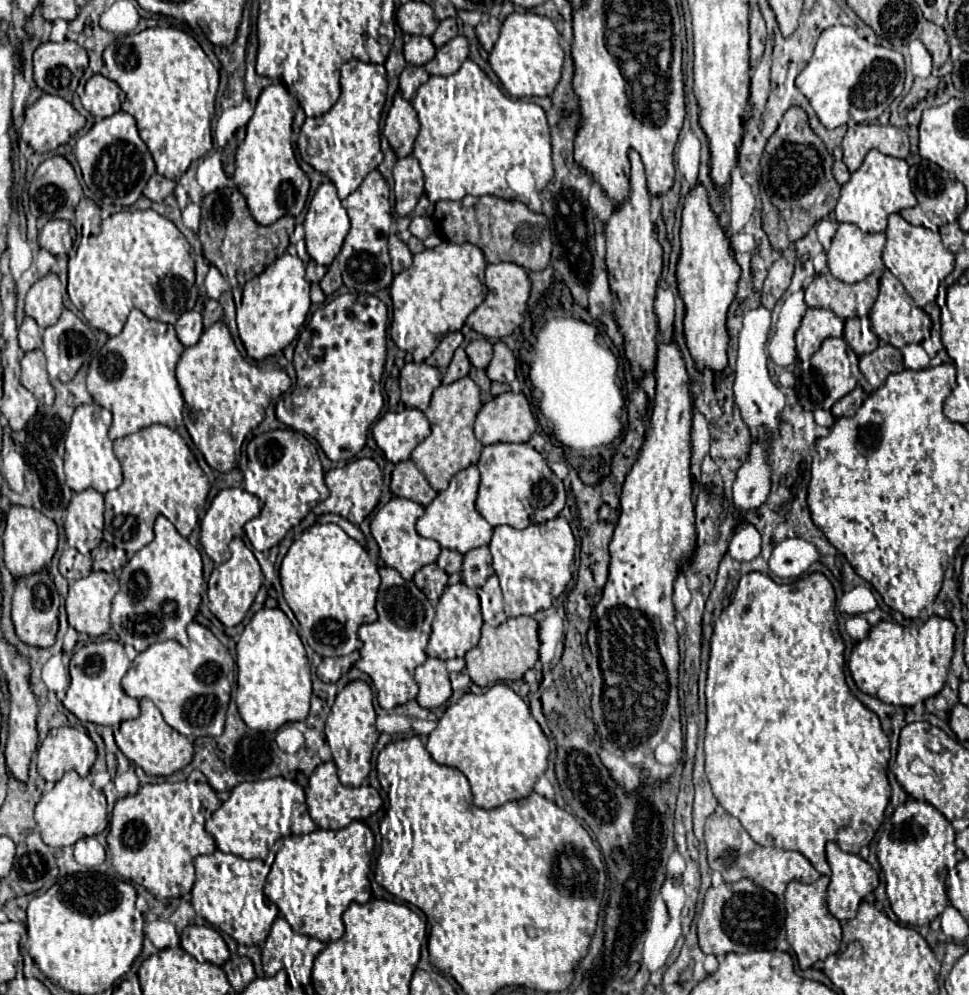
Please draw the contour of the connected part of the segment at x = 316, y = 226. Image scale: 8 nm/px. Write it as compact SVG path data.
M322 182L320 188L316 190L310 208L306 212L306 220L304 220L304 230L306 230L306 250L312 256L312 260L316 264L322 266L330 266L332 260L340 254L340 248L344 244L344 238L350 230L350 220L348 214L344 210L344 206L340 204L340 198L336 194L336 188L332 182Z

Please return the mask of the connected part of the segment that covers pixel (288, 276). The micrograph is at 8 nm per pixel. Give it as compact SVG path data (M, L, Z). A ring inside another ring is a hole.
M286 252L262 274L246 282L242 292L244 294L242 306L236 310L236 322L248 358L258 362L268 356L274 356L276 352L282 352L298 338L312 304L310 284L306 282L304 274L306 274L304 262L298 256L290 256Z

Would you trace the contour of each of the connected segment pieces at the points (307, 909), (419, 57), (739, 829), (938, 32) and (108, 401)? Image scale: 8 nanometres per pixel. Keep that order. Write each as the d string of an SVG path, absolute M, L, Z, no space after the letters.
M352 822L350 826L342 830L320 830L318 828L310 834L288 836L284 840L278 840L274 848L276 848L276 860L268 874L264 894L278 906L280 914L288 920L294 932L312 936L324 944L340 940L344 934L342 914L346 912L346 908L352 902L368 902L372 896L368 872L370 872L370 862L372 862L374 836L370 828L364 822Z
M410 36L404 44L404 58L408 64L424 66L432 56L436 54L436 48L428 36Z
M714 812L706 820L704 838L706 838L706 848L708 848L708 864L714 872L720 872L726 882L738 882L742 878L748 878L756 886L762 886L768 892L782 898L786 886L792 880L812 884L820 878L814 866L800 852L790 852L782 848L766 848L766 846L756 844L750 838L750 834L744 830L744 826L726 812Z
M924 22L924 30L920 34L920 40L924 42L928 52L932 54L934 68L940 68L950 58L950 46L946 42L944 28L940 28L940 26L932 24L932 22Z
M132 310L124 330L108 338L98 356L90 362L88 392L94 402L108 408L114 416L110 438L122 438L152 424L178 428L183 424L184 398L174 368L184 346L176 338L172 324L146 318L140 310Z

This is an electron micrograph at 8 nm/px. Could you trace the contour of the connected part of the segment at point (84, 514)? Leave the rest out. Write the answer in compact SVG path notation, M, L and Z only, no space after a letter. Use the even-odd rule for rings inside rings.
M92 488L78 492L66 508L66 540L80 552L88 552L88 538L92 530L102 532L104 526L104 496Z

